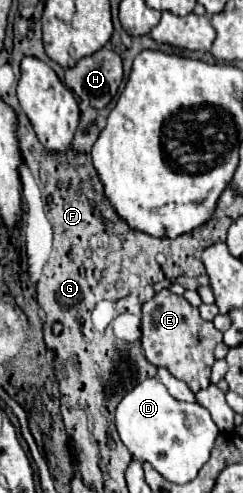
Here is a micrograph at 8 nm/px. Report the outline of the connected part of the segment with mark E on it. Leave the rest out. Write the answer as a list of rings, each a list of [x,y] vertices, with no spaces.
[[[160,290],[152,300],[142,306],[142,350],[154,366],[164,366],[172,376],[184,380],[192,392],[208,388],[210,368],[214,364],[214,348],[222,340],[222,332],[214,328],[212,322],[200,318],[198,308],[190,306],[184,296],[176,296],[170,290]]]

